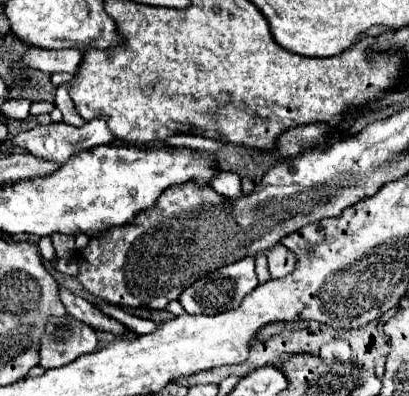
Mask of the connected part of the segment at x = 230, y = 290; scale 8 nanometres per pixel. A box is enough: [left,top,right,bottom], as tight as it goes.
[180,257,258,315]

